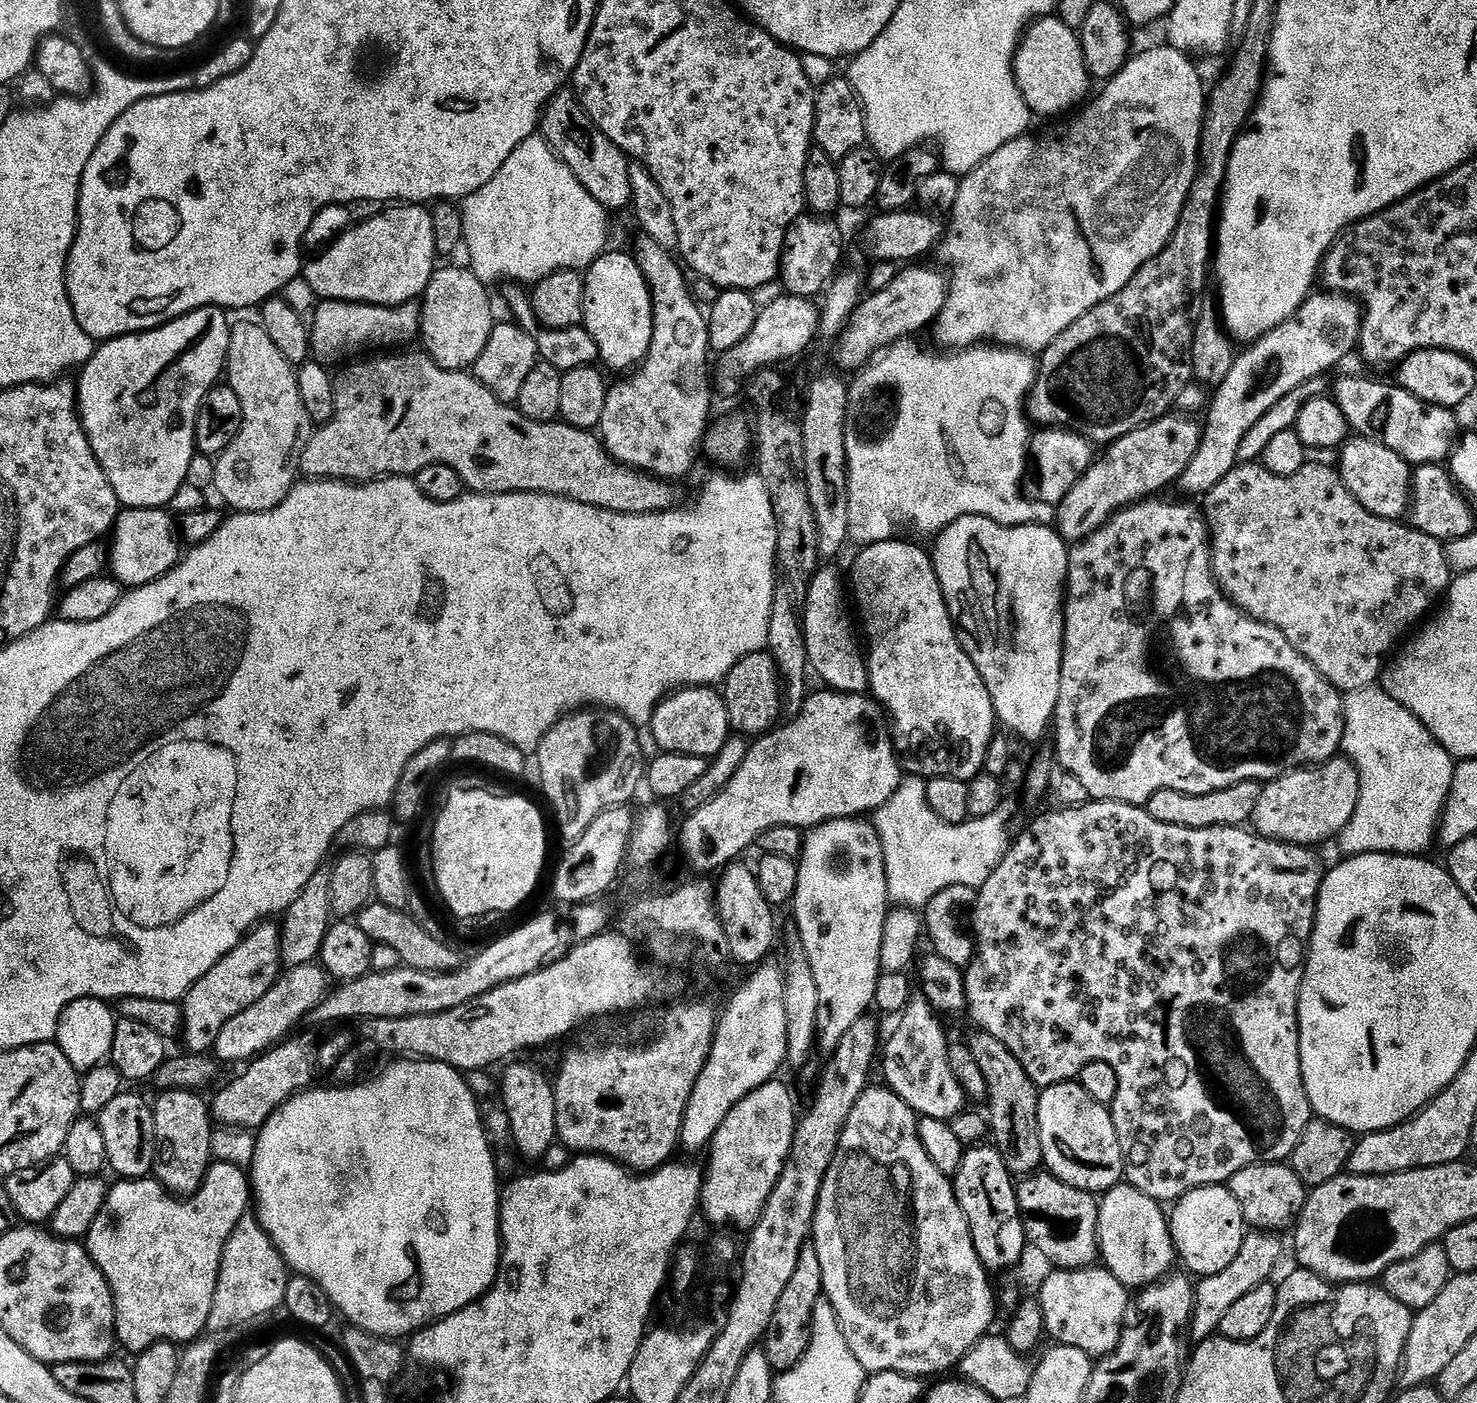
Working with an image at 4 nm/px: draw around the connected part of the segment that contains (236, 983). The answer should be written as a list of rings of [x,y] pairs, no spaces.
[[[264,922],[252,929],[234,950],[230,950],[213,968],[184,995],[183,1046],[189,1053],[211,1053],[216,1046],[222,1026],[242,1010],[254,1006],[276,985],[282,972],[280,959],[280,925],[276,922]]]

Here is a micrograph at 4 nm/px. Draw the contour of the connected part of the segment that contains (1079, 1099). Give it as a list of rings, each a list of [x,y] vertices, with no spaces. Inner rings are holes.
[[[1078,1082],[1043,1089],[1038,1102],[1038,1134],[1042,1138],[1043,1167],[1062,1182],[1083,1192],[1103,1194],[1125,1179],[1124,1155],[1109,1105],[1094,1102]]]

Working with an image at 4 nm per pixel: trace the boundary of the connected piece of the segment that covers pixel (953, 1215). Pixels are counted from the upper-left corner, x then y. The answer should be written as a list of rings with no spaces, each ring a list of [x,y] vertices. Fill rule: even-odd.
[[[869,1086],[854,1104],[849,1120],[841,1132],[837,1152],[833,1162],[826,1171],[822,1182],[821,1196],[817,1202],[816,1217],[813,1220],[811,1239],[818,1250],[818,1262],[822,1262],[823,1295],[834,1306],[834,1310],[842,1325],[842,1334],[854,1350],[854,1358],[864,1367],[865,1373],[897,1372],[907,1376],[936,1378],[947,1368],[955,1369],[961,1358],[979,1342],[983,1336],[989,1335],[992,1319],[998,1316],[998,1302],[994,1297],[994,1288],[988,1285],[990,1273],[978,1258],[978,1250],[974,1250],[974,1238],[970,1234],[970,1226],[966,1222],[966,1214],[962,1214],[962,1206],[958,1206],[958,1198],[953,1181],[934,1162],[930,1162],[930,1154],[926,1154],[926,1146],[922,1146],[918,1126],[920,1120],[916,1112],[898,1094],[887,1086]]]

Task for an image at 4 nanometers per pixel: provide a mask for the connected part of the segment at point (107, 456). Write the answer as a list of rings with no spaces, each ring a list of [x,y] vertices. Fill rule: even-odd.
[[[211,306],[195,308],[193,312],[187,312],[185,316],[180,316],[177,320],[162,325],[161,328],[153,328],[150,332],[136,332],[133,336],[117,336],[114,340],[105,340],[93,352],[88,363],[79,369],[80,380],[78,379],[76,384],[76,402],[80,410],[80,420],[84,423],[84,433],[88,435],[90,446],[94,450],[110,486],[114,486],[114,494],[119,498],[124,508],[164,508],[179,494],[180,487],[182,489],[185,487],[190,462],[193,456],[197,455],[194,430],[196,429],[198,410],[202,406],[202,398],[206,398],[210,389],[216,387],[228,363],[230,334],[232,333],[232,324],[230,319],[228,320],[228,316],[229,313],[222,308]]]

